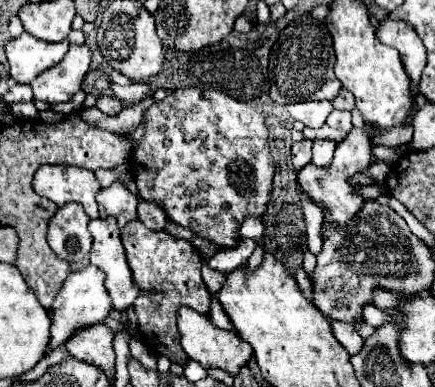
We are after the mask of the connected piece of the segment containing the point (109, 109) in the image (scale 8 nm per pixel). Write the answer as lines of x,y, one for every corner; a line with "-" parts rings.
100,95
98,101
96,101
96,107
98,107
104,115
118,115
120,109
122,109
120,101
118,101
116,97
112,97
112,95

